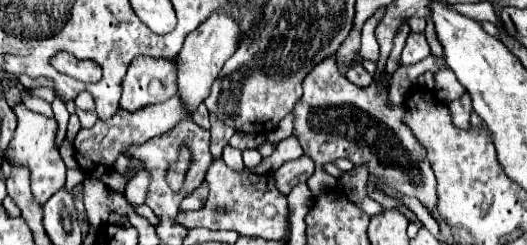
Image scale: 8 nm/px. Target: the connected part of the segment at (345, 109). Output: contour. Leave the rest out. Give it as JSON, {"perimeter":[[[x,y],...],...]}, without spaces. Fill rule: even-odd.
{"perimeter":[[[403,24],[394,38],[394,48],[390,52],[384,72],[384,84],[372,82],[368,88],[356,88],[350,80],[340,74],[332,56],[324,58],[304,80],[304,96],[296,104],[294,114],[294,134],[298,136],[304,154],[316,162],[316,172],[308,186],[314,196],[320,196],[337,187],[338,180],[324,172],[324,164],[338,158],[348,158],[354,166],[366,166],[372,176],[382,184],[402,192],[404,196],[416,198],[430,212],[436,212],[438,190],[436,176],[426,156],[426,148],[418,142],[414,132],[404,124],[404,106],[394,106],[388,100],[388,88],[392,72],[399,66],[401,52],[410,35],[410,27]]]}

